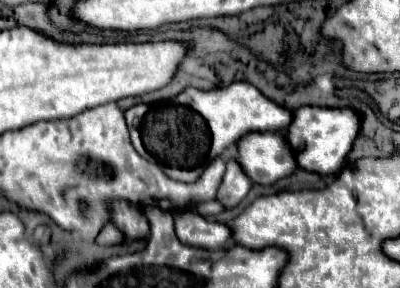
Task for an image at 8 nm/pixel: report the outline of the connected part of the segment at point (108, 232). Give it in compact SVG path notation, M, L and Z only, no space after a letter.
M111 222L107 226L103 226L103 230L97 236L99 244L117 244L117 242L123 242L123 240L125 240L123 234Z

